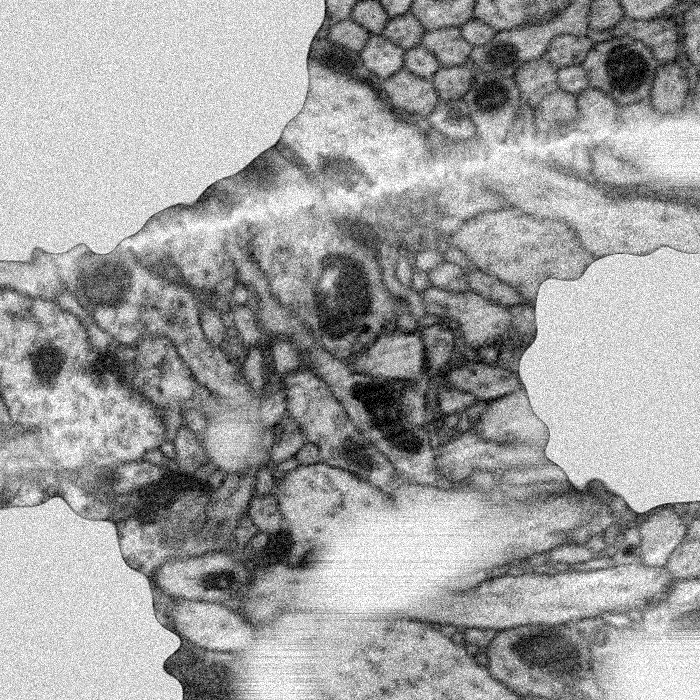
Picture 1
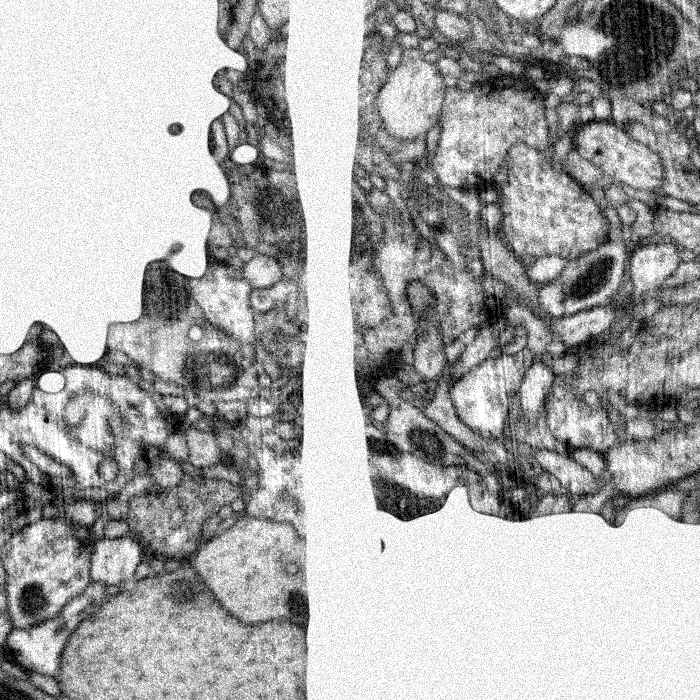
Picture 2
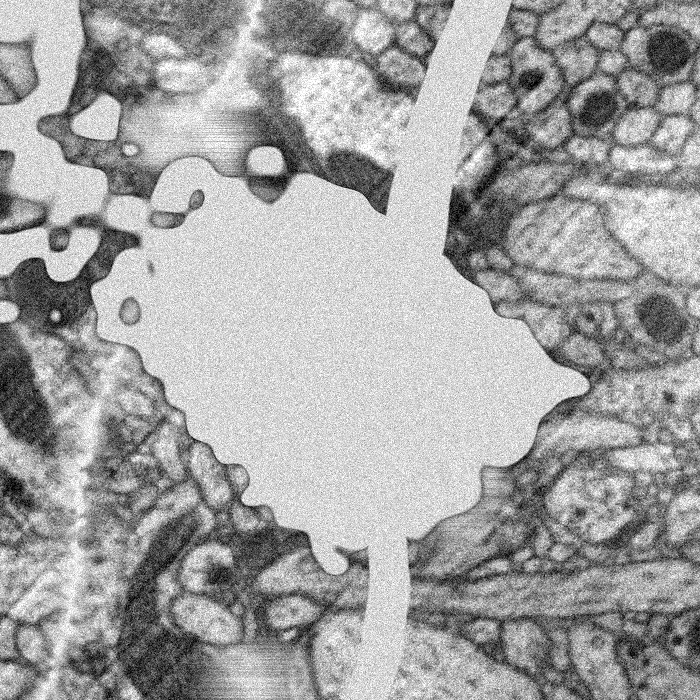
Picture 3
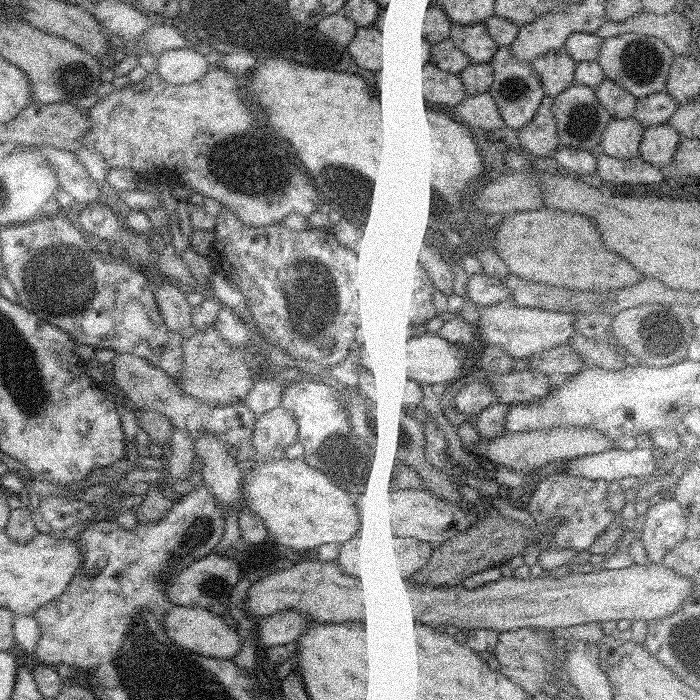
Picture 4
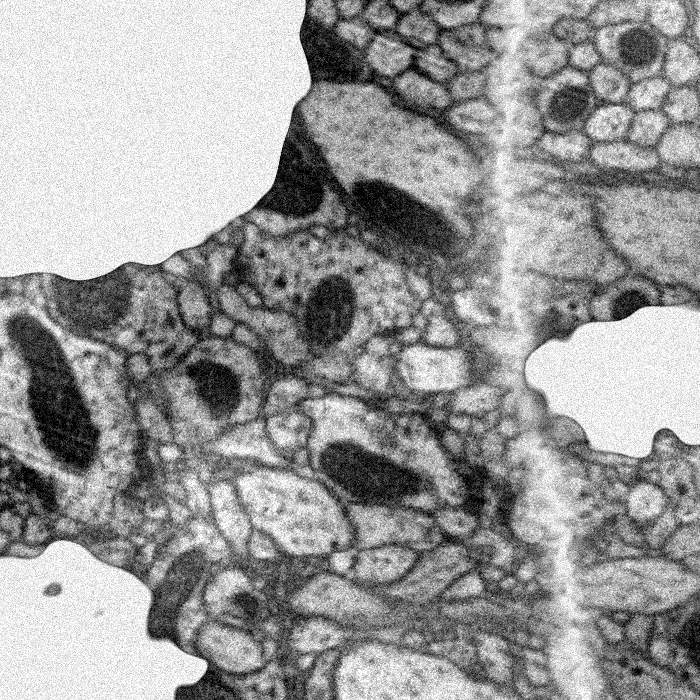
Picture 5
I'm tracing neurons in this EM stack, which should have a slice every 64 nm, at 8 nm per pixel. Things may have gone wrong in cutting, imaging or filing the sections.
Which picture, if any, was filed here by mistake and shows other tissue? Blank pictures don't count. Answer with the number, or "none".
2

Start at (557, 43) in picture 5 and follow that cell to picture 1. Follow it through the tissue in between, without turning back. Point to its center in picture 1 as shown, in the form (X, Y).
(535, 81)

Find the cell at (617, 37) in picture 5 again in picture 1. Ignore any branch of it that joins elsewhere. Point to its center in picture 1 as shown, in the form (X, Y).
(621, 67)

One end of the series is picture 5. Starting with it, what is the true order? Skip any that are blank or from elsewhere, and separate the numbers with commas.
5, 3, 4, 1

